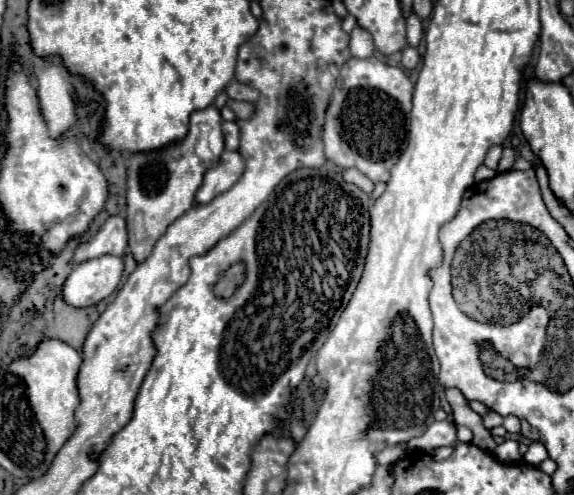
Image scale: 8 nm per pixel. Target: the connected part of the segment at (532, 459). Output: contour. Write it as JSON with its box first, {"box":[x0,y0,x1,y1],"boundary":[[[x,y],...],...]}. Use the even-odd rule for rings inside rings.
{"box":[524,442,548,466],"boundary":[[[532,442],[530,446],[528,446],[528,452],[524,454],[524,460],[528,462],[528,464],[532,464],[532,466],[538,466],[542,460],[546,460],[548,458],[548,452],[546,452],[546,448],[544,448],[544,444],[540,444],[540,442]]]}

